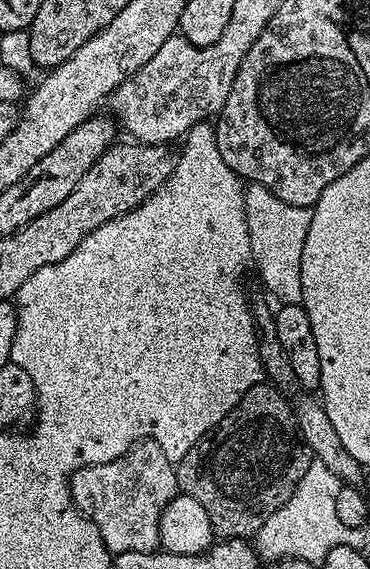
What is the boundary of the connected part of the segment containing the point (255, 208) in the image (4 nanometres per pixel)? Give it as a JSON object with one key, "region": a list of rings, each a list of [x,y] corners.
{"region":[[[250,183],[244,188],[243,200],[245,201],[246,228],[249,229],[250,249],[252,264],[257,267],[259,277],[268,291],[275,295],[278,302],[298,303],[301,301],[301,252],[305,245],[305,236],[309,231],[313,209],[305,206],[289,205],[281,201],[271,189],[265,185]]]}

